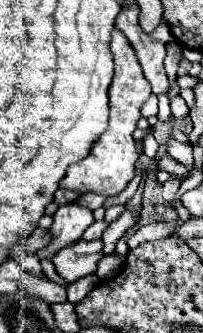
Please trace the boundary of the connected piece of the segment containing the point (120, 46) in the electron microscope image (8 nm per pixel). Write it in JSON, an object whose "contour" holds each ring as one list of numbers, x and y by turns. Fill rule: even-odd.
{"contour":[[118,29,112,31,112,43,110,43,112,55,114,55,114,77,110,83,110,125,100,135,100,139,94,143,90,155,82,159,80,163,72,165,66,173,66,177,60,181,64,189,72,189,82,193,98,193,98,195,118,195,126,189,126,185,134,177,134,163,138,161,138,151,134,143,134,129,140,119,140,109,152,95,150,83,146,81,142,67,138,65,138,59,134,57,134,49,130,49,130,43]]}

